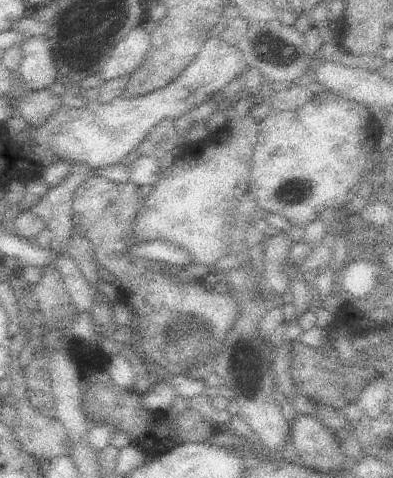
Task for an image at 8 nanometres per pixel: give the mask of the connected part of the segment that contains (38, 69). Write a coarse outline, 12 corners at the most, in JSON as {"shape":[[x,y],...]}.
{"shape":[[46,36],[20,48],[20,81],[32,90],[53,87],[59,70]]}

